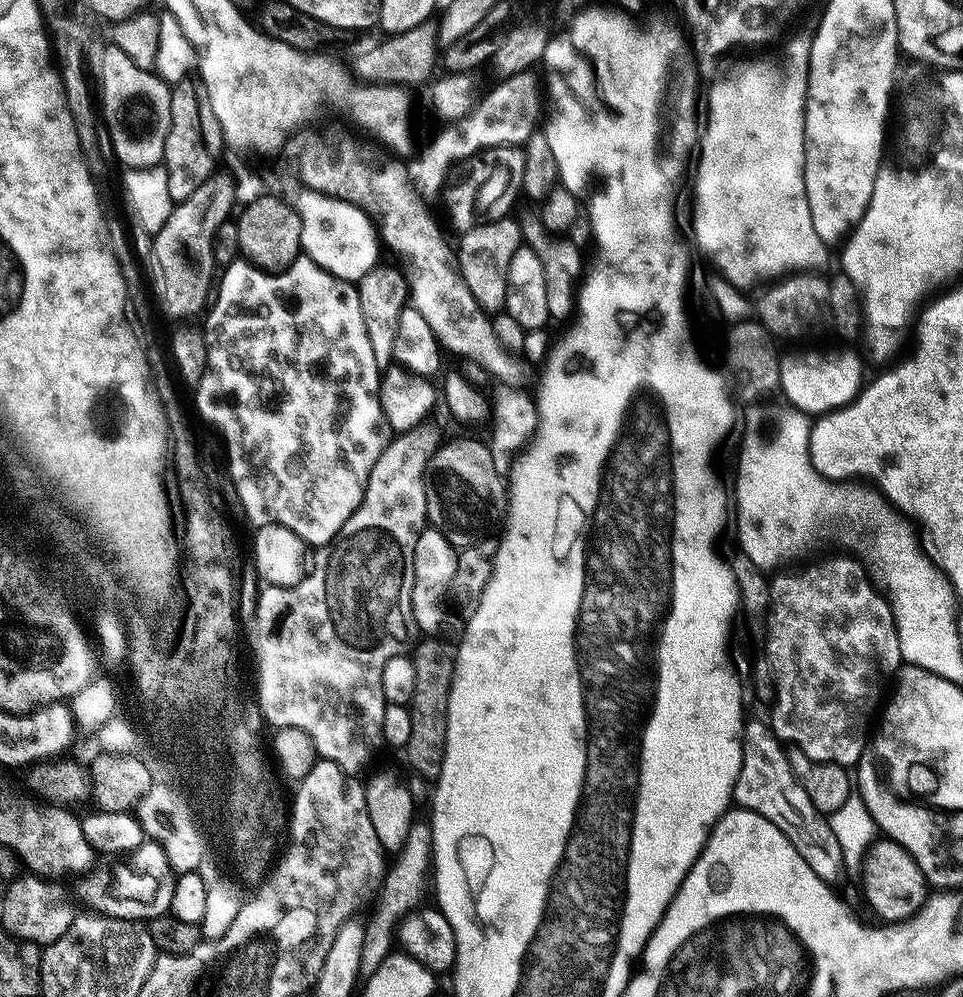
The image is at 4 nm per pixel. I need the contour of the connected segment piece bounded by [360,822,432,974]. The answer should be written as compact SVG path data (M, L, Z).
M413 822L409 828L408 837L405 838L406 852L401 852L402 860L391 861L390 867L383 873L384 885L380 888L380 901L376 904L376 909L372 912L372 918L368 918L365 930L364 930L364 942L362 944L362 962L360 963L361 973L371 974L379 970L380 963L384 961L387 956L393 951L392 940L394 944L394 933L397 931L398 925L401 921L398 919L398 914L403 914L404 917L409 915L408 906L414 905L417 902L418 892L420 892L420 884L422 884L422 872L424 872L424 858L426 858L426 846L432 846L432 844L426 844L426 842L432 842L432 825L431 823Z

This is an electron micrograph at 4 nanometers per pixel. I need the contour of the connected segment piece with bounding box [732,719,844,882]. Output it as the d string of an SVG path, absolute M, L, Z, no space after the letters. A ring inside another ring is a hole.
M750 719L743 725L741 746L740 773L736 785L732 788L732 799L737 805L754 814L762 814L766 822L774 822L786 838L802 854L806 866L818 874L818 878L832 882L835 876L842 872L844 859L838 846L838 840L828 826L826 816L815 808L810 797L802 790L791 772L788 753L772 733L771 727L760 720Z

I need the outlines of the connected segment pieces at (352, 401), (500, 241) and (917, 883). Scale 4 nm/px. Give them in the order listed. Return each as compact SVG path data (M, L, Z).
M305 254L298 257L283 272L265 272L264 269L248 263L243 258L233 260L223 269L223 272L224 277L221 280L219 277L214 299L206 312L208 332L205 331L203 337L208 343L208 369L204 371L203 378L194 388L196 408L200 411L201 418L206 423L213 424L224 439L224 448L228 451L228 476L236 487L236 496L244 507L244 516L252 526L281 524L302 537L305 545L327 546L336 539L342 526L346 526L350 514L358 510L366 494L370 470L374 470L374 462L378 462L384 449L386 443L384 432L389 431L380 405L382 366L374 358L374 350L366 334L366 322L362 322L359 287L318 267Z
M505 218L476 222L467 229L458 248L458 269L461 278L474 298L485 310L498 310L504 305L508 293L508 263L510 258L522 247L521 221Z
M887 838L877 839L864 855L863 876L864 900L884 922L899 922L915 916L930 895L930 885L918 862L914 862L912 855L901 844Z

